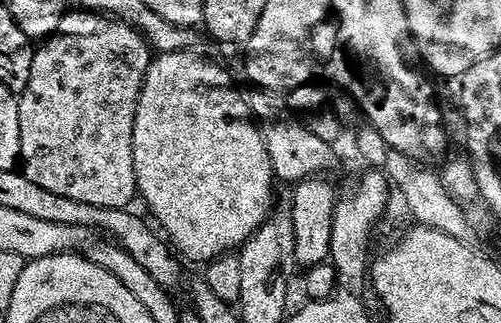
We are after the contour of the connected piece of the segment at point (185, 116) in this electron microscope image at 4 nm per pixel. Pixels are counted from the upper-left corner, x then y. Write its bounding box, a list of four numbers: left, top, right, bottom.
[133,49,275,265]

